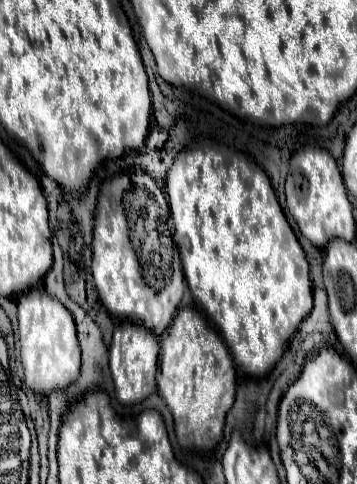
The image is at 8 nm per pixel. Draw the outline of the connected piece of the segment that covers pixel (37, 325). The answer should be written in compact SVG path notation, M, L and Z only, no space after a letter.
M42 287L30 289L18 297L18 335L24 383L30 391L48 397L52 391L64 391L80 373L80 345L76 325L68 309L52 299Z

